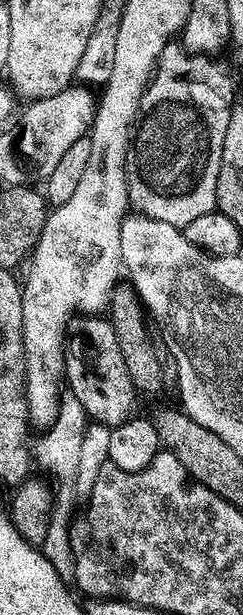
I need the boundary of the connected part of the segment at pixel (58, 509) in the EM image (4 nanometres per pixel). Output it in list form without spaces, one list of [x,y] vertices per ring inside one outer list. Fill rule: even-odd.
[[[74,401],[65,407],[65,413],[59,413],[54,422],[46,428],[39,441],[33,445],[33,455],[39,464],[41,460],[47,459],[40,464],[40,468],[55,475],[54,501],[50,513],[50,521],[47,525],[47,534],[39,546],[40,551],[46,557],[63,583],[68,585],[75,582],[75,558],[73,557],[71,543],[71,525],[74,522],[77,511],[78,499],[75,493],[75,477],[77,475],[77,460],[80,457],[80,446],[83,434],[89,424],[85,409],[81,409],[81,401]],[[76,507],[76,511],[75,511]]]

